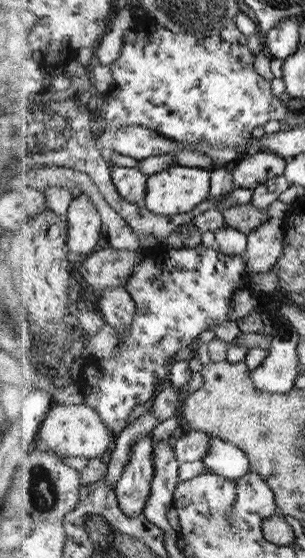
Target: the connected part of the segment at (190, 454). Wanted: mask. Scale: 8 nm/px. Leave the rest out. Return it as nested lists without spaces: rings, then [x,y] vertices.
[[[191,429],[174,438],[177,459],[182,463],[206,460],[213,447],[213,436],[204,431]]]

